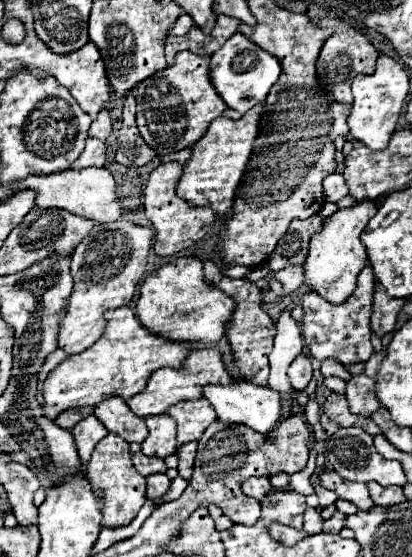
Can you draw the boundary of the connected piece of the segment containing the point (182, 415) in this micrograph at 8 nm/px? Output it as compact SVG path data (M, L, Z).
M195 400L195 402L179 402L167 410L169 416L177 422L177 444L185 444L191 440L199 440L203 430L217 420L215 410L207 400Z

